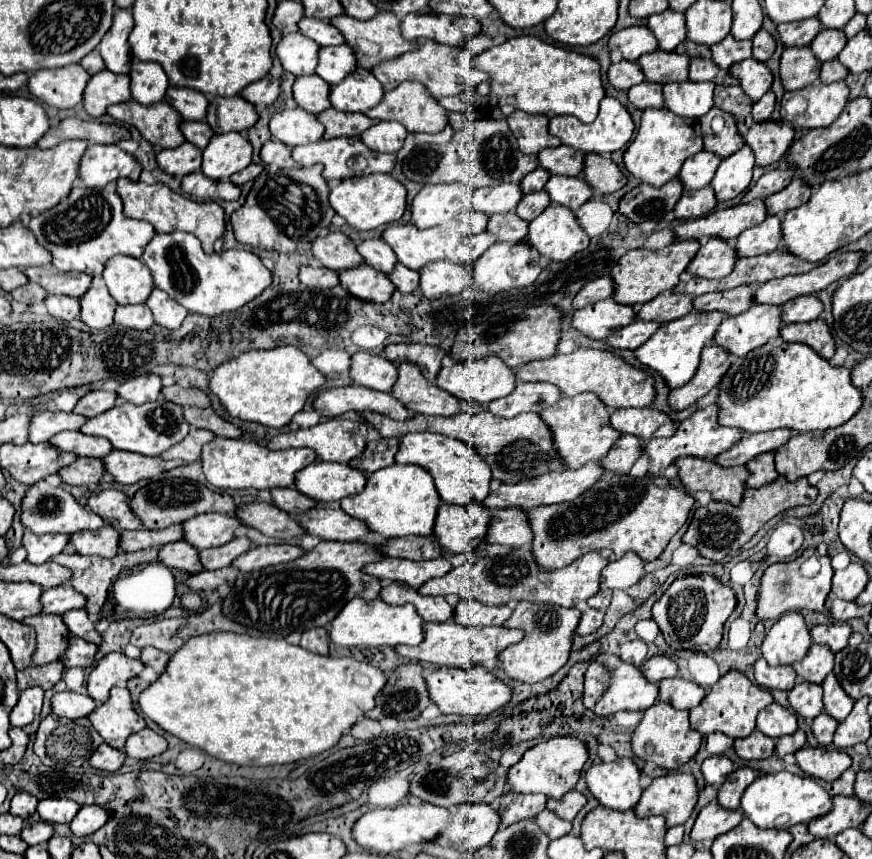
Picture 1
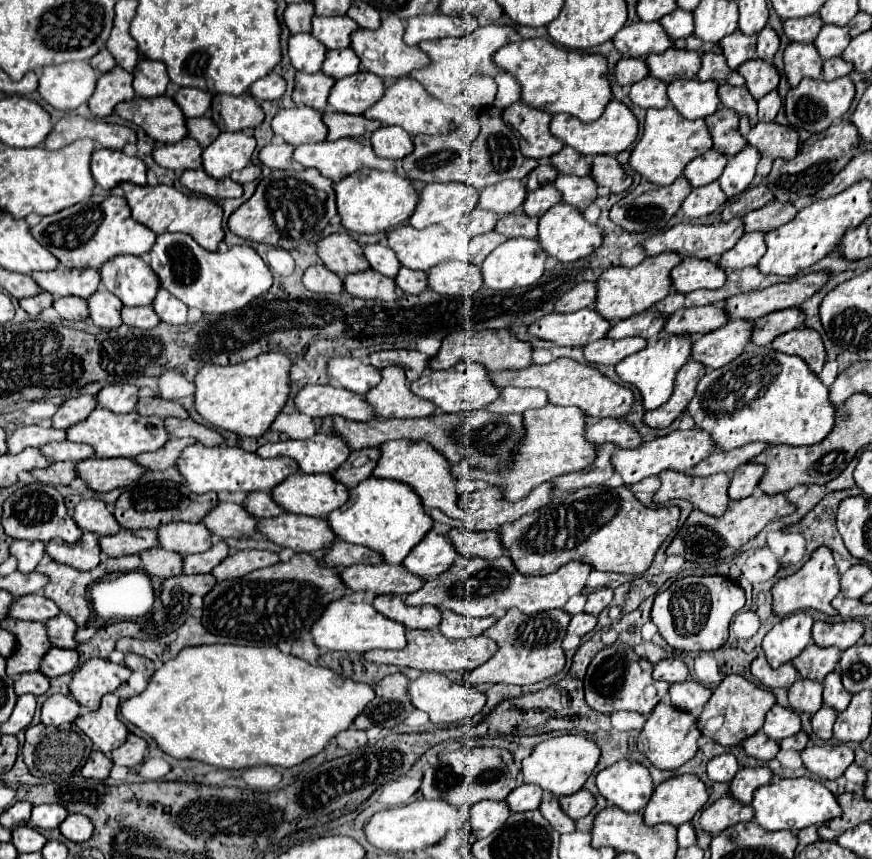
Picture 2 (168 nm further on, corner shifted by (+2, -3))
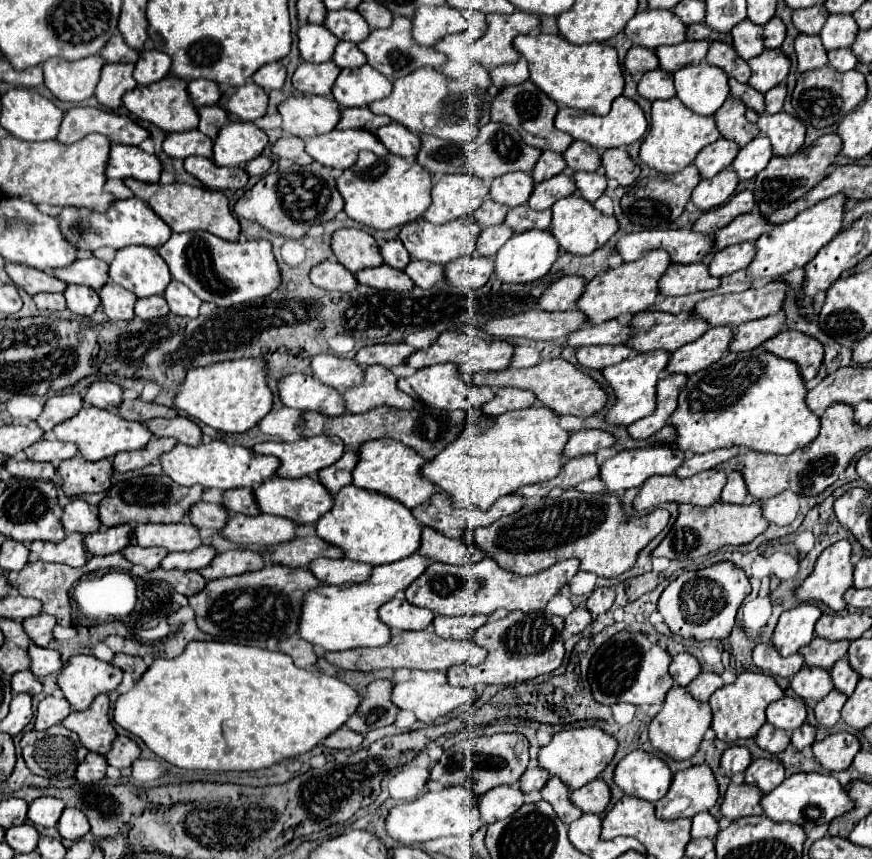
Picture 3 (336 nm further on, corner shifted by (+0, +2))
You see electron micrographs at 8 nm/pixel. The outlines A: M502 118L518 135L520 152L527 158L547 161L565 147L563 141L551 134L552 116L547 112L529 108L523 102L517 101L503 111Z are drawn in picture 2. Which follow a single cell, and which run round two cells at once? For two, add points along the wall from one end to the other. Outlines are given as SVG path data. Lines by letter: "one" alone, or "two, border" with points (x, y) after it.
A: one

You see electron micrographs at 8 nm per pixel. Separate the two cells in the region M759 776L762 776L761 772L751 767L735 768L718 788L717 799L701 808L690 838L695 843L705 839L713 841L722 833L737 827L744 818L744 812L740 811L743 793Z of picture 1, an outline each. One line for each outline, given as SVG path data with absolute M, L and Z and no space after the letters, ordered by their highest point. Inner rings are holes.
M751 767L735 768L725 783L718 788L716 801L719 802L719 806L731 811L740 810L744 791L759 776L762 776L761 772Z
M711 801L701 808L701 811L693 825L690 838L695 843L701 843L705 839L713 841L722 833L727 833L737 827L744 818L744 812L740 810L731 811L719 806L718 801Z

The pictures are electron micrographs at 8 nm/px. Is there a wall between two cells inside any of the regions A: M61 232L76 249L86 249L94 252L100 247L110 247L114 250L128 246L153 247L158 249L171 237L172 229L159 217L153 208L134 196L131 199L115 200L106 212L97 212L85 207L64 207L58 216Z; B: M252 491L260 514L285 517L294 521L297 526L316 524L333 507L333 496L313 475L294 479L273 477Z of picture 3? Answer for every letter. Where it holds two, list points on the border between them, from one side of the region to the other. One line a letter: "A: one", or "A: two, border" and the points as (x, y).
A: one
B: one

